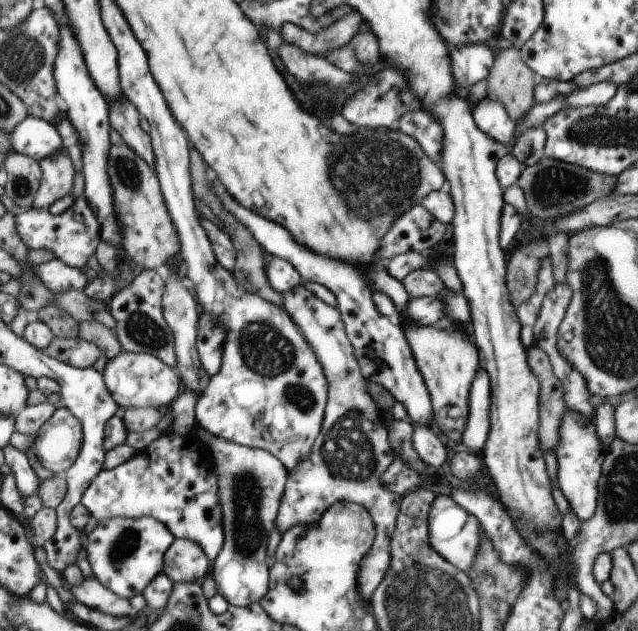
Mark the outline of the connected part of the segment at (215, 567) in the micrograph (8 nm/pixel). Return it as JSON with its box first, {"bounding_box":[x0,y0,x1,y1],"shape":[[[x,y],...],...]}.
{"bounding_box":[195,425,287,607],"shape":[[[197,425],[195,437],[209,445],[215,469],[217,503],[223,529],[223,545],[211,563],[211,577],[229,607],[249,607],[259,603],[269,587],[269,567],[265,563],[269,537],[275,531],[281,497],[287,483],[283,465],[263,449],[247,449],[231,441],[223,441]]]}

